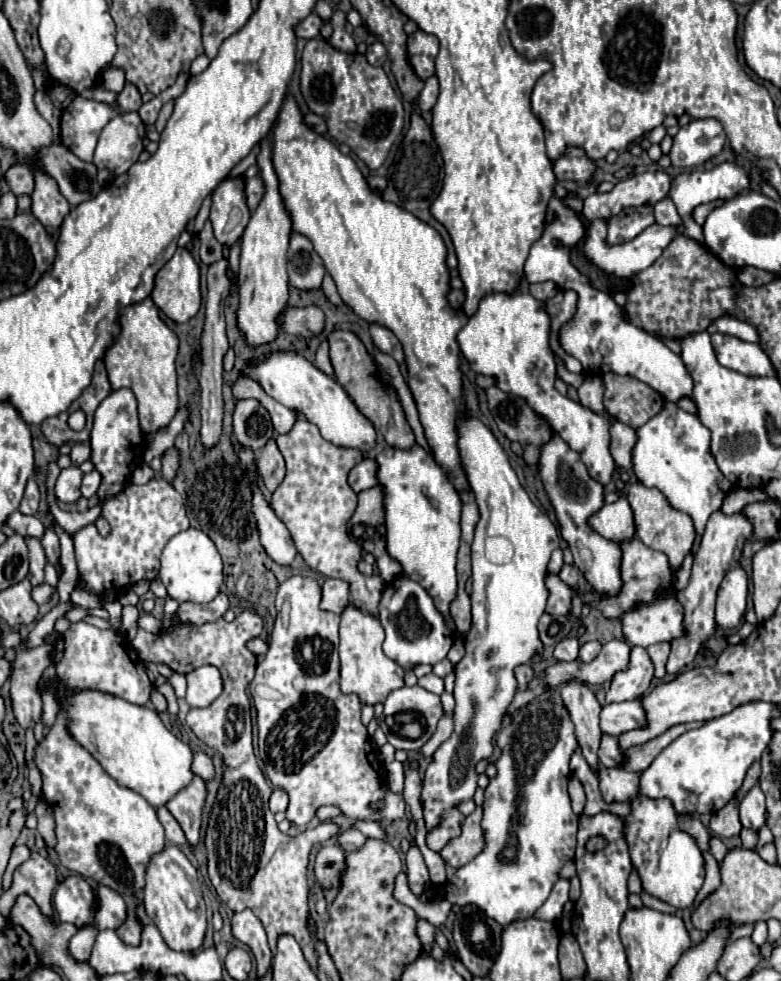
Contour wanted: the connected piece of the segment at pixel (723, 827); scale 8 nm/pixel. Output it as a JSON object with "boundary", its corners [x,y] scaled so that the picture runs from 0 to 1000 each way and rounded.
{"boundary":[[[939,813],[908,836],[908,846],[921,854],[946,852],[950,841],[946,836],[946,818]]]}

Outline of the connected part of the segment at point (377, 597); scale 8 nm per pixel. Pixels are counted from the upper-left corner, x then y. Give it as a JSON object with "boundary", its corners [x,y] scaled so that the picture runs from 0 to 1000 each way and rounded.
{"boundary":[[[383,426],[373,440],[367,440],[362,444],[352,444],[352,449],[355,449],[355,455],[362,463],[362,467],[365,467],[367,483],[365,483],[365,489],[357,493],[357,497],[350,502],[347,518],[352,520],[357,530],[370,538],[370,542],[375,546],[375,552],[378,552],[378,559],[388,567],[388,571],[401,581],[406,581],[416,587],[444,591],[449,595],[449,614],[460,622],[483,630],[485,628],[485,614],[488,614],[490,599],[493,599],[493,591],[488,587],[465,587],[457,581],[457,573],[462,571],[462,557],[457,552],[447,550],[447,546],[444,546],[444,530],[449,528],[449,522],[455,520],[455,514],[457,514],[457,504],[447,497],[444,483],[455,473],[460,473],[465,469],[465,461],[455,459],[455,457],[437,457],[437,455],[429,455],[429,453],[419,451],[408,442],[408,436],[403,432],[398,432],[396,428],[391,428],[391,426]]]}

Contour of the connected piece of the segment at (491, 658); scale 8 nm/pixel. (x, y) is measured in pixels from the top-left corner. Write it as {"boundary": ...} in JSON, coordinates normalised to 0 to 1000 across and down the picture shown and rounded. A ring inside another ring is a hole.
{"boundary":[[[593,418],[585,424],[583,434],[590,475],[598,483],[601,497],[611,508],[616,530],[608,538],[608,550],[603,557],[606,638],[595,654],[598,667],[583,679],[583,744],[554,769],[542,793],[539,818],[547,844],[560,840],[560,834],[570,824],[606,813],[611,805],[608,779],[629,771],[631,750],[641,742],[647,724],[662,705],[657,681],[659,677],[677,675],[685,665],[695,665],[695,656],[688,648],[688,634],[698,624],[700,614],[700,575],[706,563],[716,559],[711,534],[677,510],[677,504],[665,493],[649,463],[629,438],[603,418]],[[624,546],[647,546],[654,550],[659,565],[652,575],[629,575],[621,569],[618,552]]]}

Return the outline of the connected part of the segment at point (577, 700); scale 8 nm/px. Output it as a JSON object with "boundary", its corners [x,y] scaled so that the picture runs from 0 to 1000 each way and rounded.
{"boundary":[[[741,695],[731,697],[718,697],[716,705],[721,709],[721,716],[726,718],[726,724],[731,726],[731,734],[736,738],[736,748],[741,754],[741,762],[759,783],[762,789],[770,785],[767,777],[767,758],[770,758],[770,740],[767,740],[767,728],[770,728],[770,718],[764,716],[762,707]]]}

